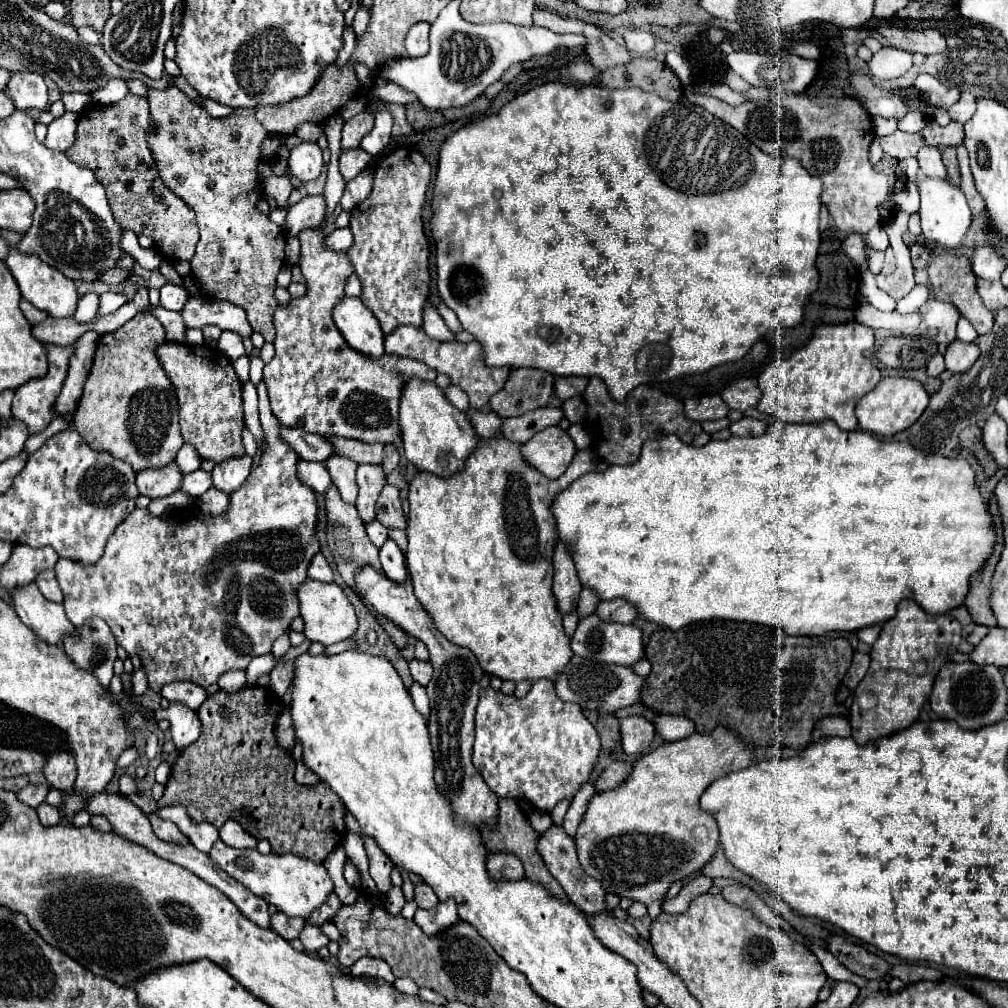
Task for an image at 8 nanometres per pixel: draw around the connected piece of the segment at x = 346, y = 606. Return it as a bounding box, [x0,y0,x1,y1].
[297,580,357,646]

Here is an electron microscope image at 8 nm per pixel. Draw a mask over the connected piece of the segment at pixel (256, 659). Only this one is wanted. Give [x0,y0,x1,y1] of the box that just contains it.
[245,652,281,686]

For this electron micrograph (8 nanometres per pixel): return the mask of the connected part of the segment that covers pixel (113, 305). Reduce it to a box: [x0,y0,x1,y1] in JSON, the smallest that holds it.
[97,292,127,318]

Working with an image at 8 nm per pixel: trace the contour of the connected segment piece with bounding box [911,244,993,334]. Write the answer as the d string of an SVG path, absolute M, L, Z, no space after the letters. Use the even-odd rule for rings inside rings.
M919 244L911 246L911 258L915 262L923 262L929 264L929 280L931 280L931 292L937 300L941 302L951 302L957 306L957 310L961 312L961 316L965 316L977 330L977 334L987 334L993 326L993 314L983 306L977 288L975 288L975 274L971 270L971 266L967 258L962 256L955 256L954 254L946 254L946 256L939 256L930 254L925 247Z

